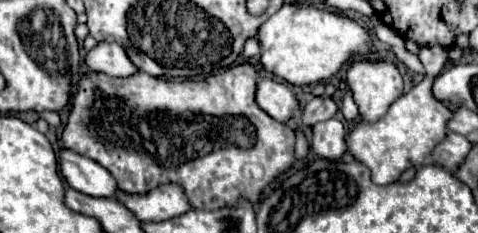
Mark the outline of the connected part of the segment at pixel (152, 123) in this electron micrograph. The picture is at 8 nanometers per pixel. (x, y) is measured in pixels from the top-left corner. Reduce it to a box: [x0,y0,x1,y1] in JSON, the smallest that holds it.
[62,63,296,211]

